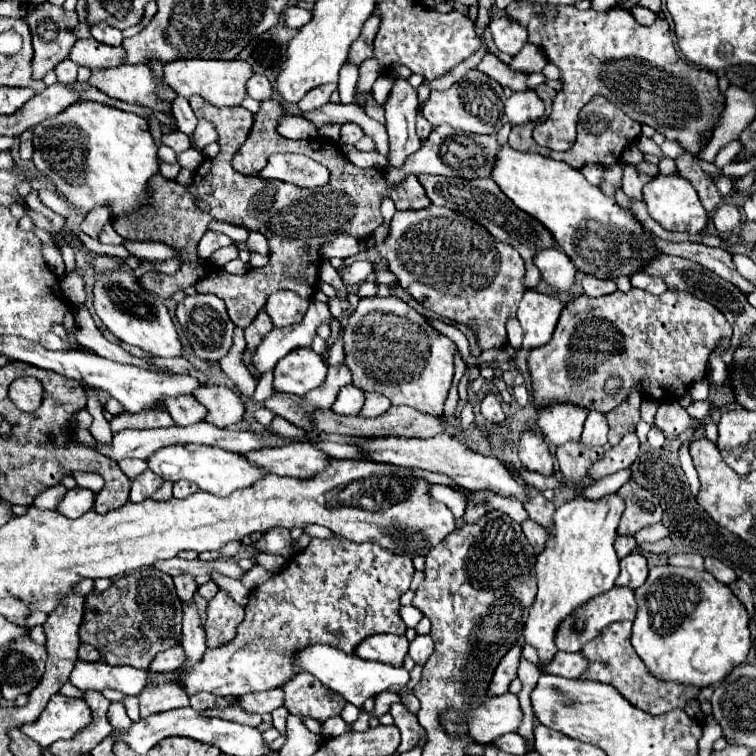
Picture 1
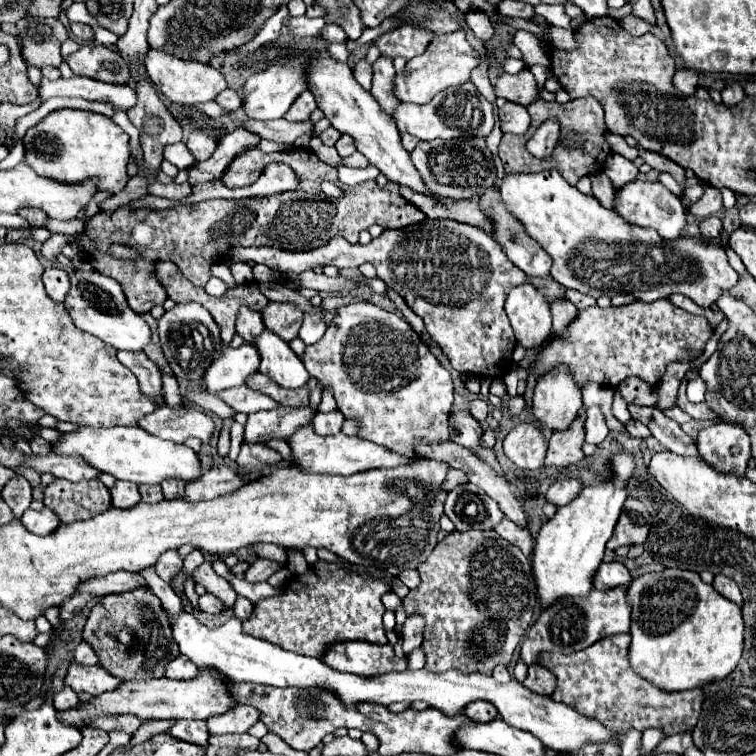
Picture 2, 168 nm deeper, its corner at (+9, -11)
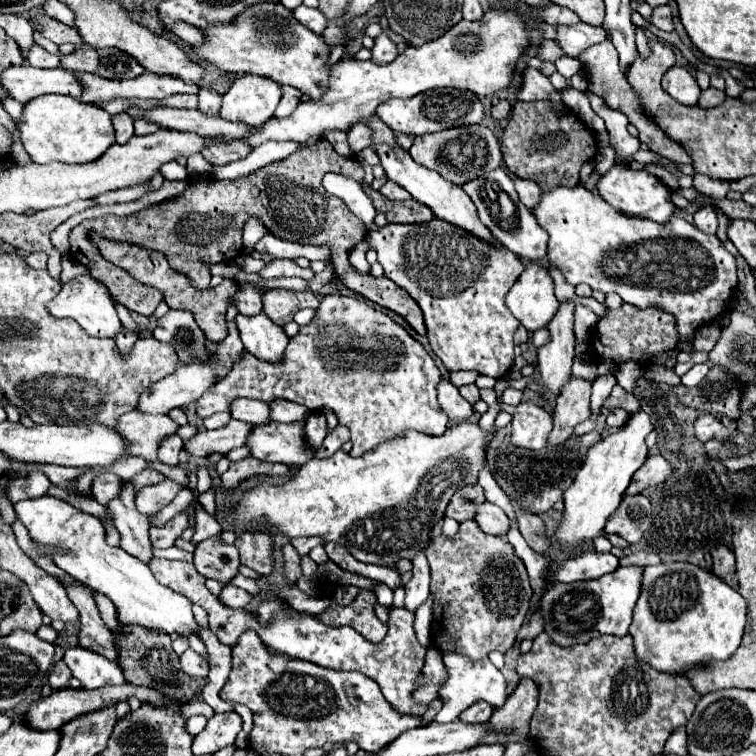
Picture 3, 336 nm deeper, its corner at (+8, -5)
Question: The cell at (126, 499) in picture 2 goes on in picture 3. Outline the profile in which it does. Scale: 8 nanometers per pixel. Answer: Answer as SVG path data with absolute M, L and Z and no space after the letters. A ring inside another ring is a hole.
M100 473L94 477L92 487L90 487L90 495L100 503L106 505L110 499L114 499L122 489L122 479L114 473Z

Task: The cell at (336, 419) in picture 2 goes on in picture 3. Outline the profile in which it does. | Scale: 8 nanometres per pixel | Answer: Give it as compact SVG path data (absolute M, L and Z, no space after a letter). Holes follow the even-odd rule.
M312 413L306 419L306 441L310 445L322 445L326 437L326 417L322 413Z

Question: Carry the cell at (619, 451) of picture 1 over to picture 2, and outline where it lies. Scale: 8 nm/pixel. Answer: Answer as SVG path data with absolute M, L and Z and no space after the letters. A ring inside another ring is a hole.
M563 479L563 481L557 481L549 487L547 491L547 501L561 507L561 505L567 505L569 501L573 501L579 493L581 493L581 479Z

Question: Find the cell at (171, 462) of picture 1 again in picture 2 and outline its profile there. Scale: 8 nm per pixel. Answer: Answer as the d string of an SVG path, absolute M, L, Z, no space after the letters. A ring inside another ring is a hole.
M81 427L73 433L67 433L59 443L53 443L53 453L63 455L81 455L93 467L103 473L111 473L121 481L133 481L137 485L149 483L159 485L165 479L179 479L183 483L197 481L203 475L199 455L181 443L169 443L149 435L141 427L111 427L111 429L89 429Z

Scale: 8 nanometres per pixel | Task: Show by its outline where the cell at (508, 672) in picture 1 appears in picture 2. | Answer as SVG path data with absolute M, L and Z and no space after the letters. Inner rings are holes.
M473 701L465 707L465 715L469 715L469 719L477 721L477 723L487 723L493 721L497 717L497 709L489 703L489 701Z

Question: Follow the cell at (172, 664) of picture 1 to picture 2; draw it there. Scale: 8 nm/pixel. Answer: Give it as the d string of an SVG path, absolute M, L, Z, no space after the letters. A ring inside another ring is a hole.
M185 655L175 657L169 663L169 667L165 667L165 677L169 679L191 679L195 675L197 675L197 667L189 659L185 659Z

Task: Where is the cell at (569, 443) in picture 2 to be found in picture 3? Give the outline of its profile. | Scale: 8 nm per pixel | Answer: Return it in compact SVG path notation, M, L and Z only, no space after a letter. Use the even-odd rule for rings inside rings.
M570 377L570 381L562 387L562 393L558 395L556 407L554 407L554 429L548 437L550 445L562 445L566 439L572 437L574 427L586 417L590 417L590 391L592 383Z

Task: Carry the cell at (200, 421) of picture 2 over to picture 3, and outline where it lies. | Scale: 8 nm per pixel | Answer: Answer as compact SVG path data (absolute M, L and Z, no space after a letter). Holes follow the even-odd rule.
M138 411L124 413L116 425L118 433L126 437L128 441L134 441L134 455L144 457L150 461L154 469L164 473L168 479L174 479L178 483L184 483L184 471L174 471L166 465L158 463L158 445L164 437L178 431L178 425L168 415L146 415Z

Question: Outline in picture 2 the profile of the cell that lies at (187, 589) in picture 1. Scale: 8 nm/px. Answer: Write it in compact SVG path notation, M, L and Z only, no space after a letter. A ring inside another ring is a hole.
M167 551L167 553L155 563L157 575L159 575L165 583L169 583L169 585L173 585L173 579L179 575L181 567L183 567L183 561L179 559L179 553L177 553L177 551Z

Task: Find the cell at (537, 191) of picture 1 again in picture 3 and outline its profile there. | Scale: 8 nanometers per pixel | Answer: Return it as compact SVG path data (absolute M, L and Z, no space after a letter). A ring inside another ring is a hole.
M576 185L574 189L556 187L548 193L542 193L534 215L550 235L548 261L564 273L568 283L586 283L592 287L592 291L618 293L624 303L630 303L638 309L658 307L666 313L672 313L678 329L676 347L680 351L690 353L696 329L712 323L722 313L728 313L732 309L730 303L738 285L734 255L730 255L722 247L716 235L706 235L698 231L692 223L684 221L678 215L666 221L666 225L658 225L656 221L646 221L640 217L630 217L612 209L600 195L586 191L582 185Z

